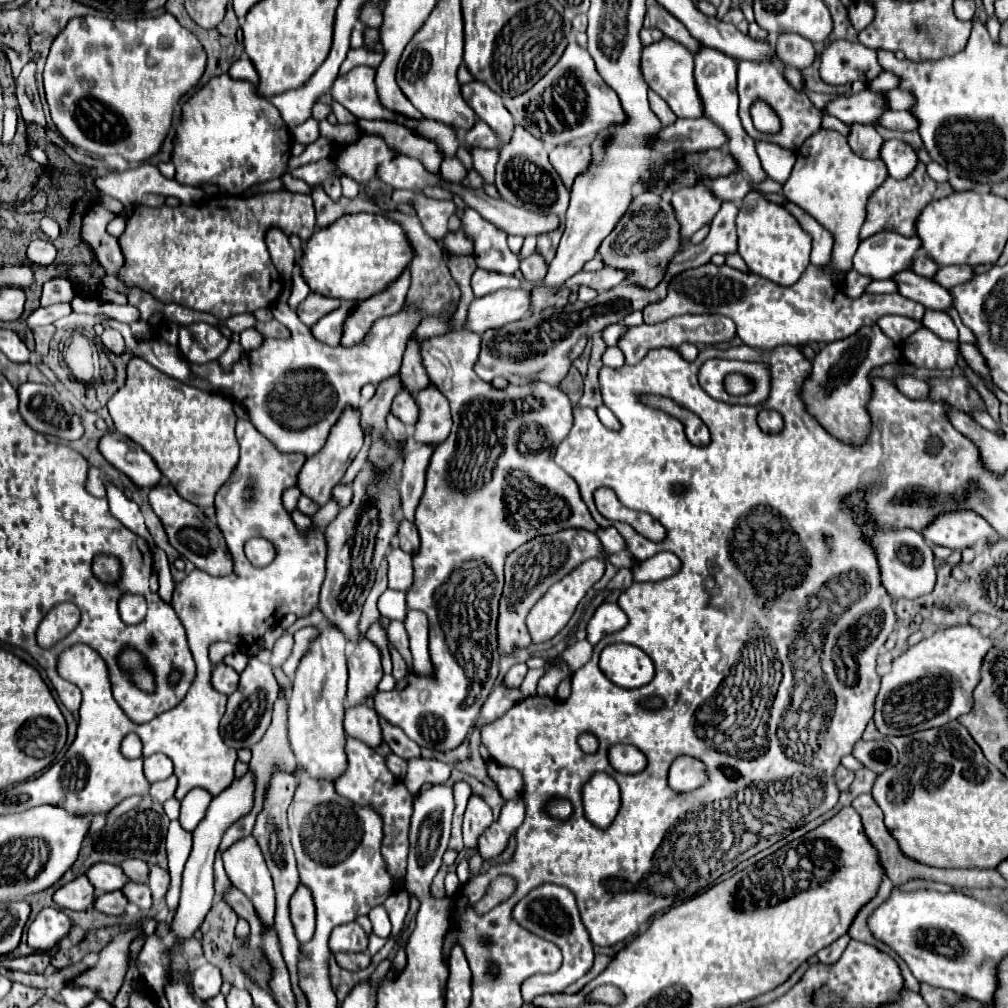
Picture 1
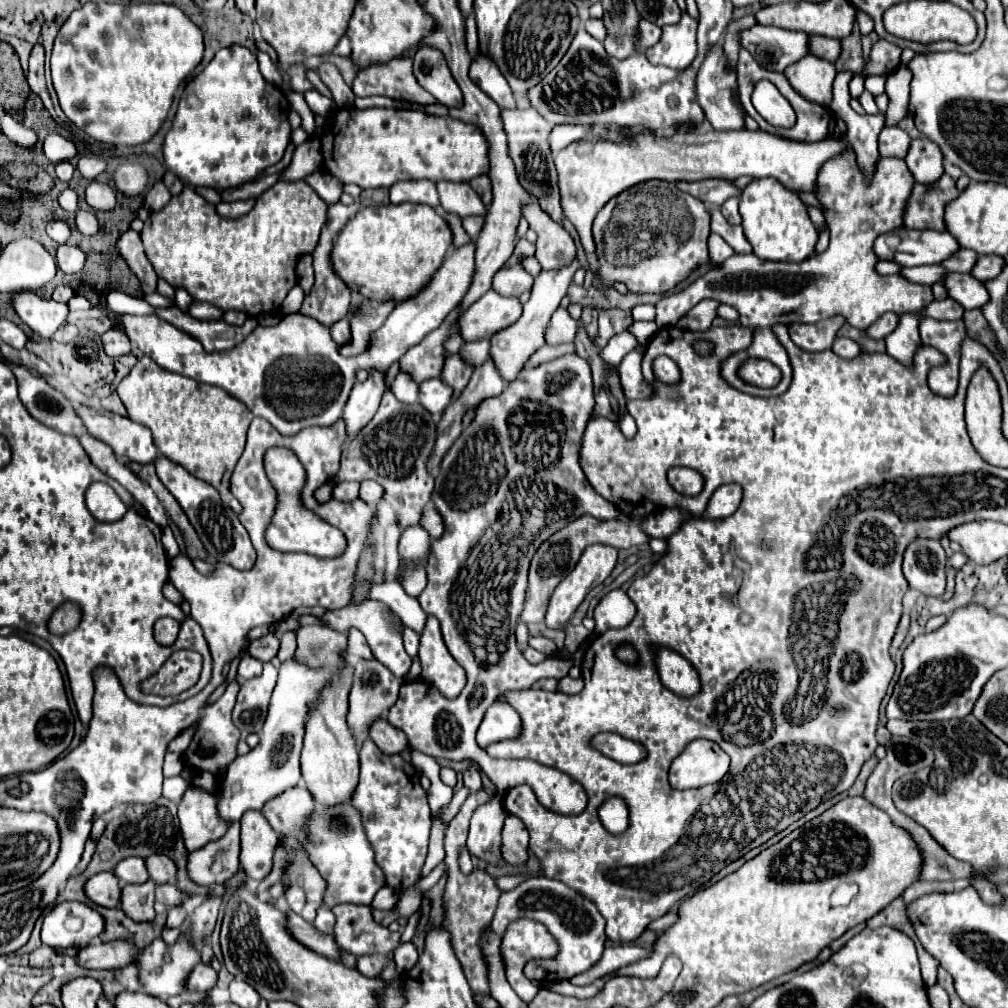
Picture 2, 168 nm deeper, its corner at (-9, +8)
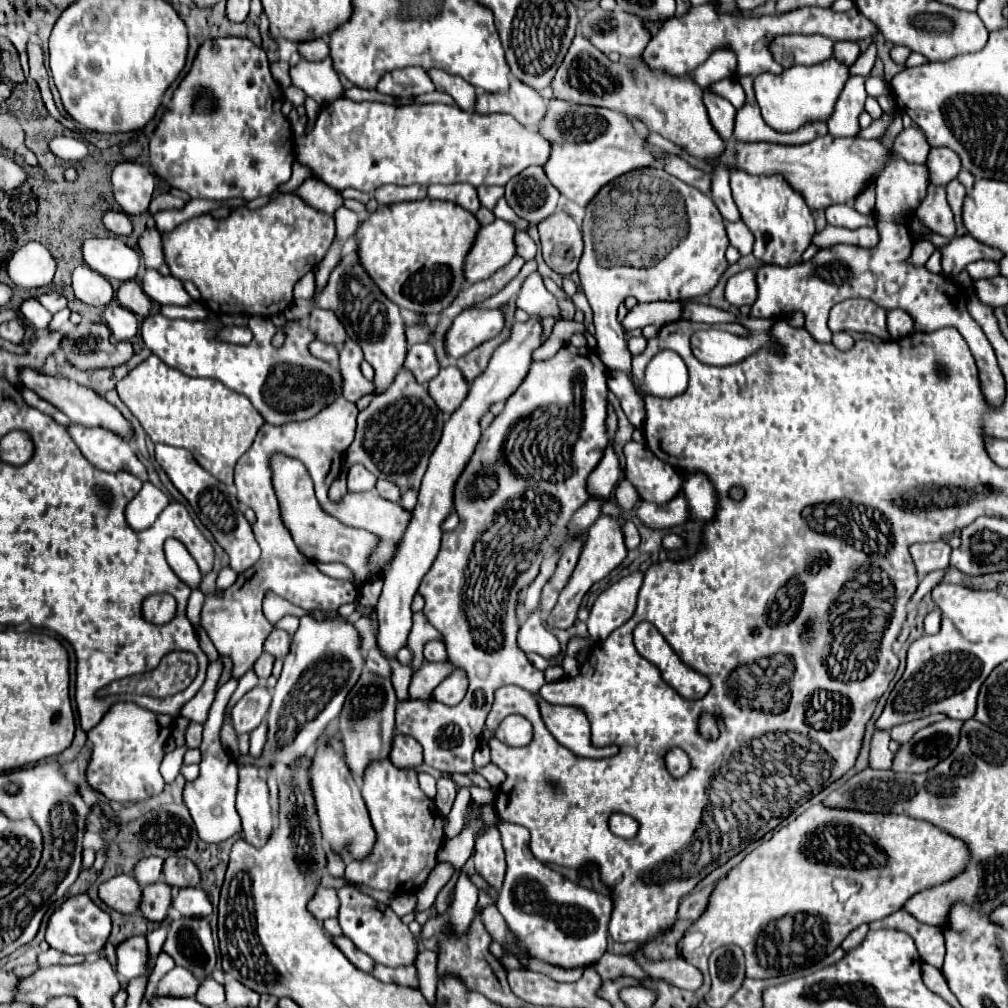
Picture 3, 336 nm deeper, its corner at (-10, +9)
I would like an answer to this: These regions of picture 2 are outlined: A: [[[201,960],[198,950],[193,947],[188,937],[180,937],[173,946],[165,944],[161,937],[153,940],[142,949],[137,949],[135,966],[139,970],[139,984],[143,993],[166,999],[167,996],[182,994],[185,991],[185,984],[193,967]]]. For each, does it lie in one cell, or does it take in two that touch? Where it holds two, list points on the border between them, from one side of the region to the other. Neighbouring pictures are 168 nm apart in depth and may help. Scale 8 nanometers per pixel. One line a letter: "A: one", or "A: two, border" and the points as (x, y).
A: one

